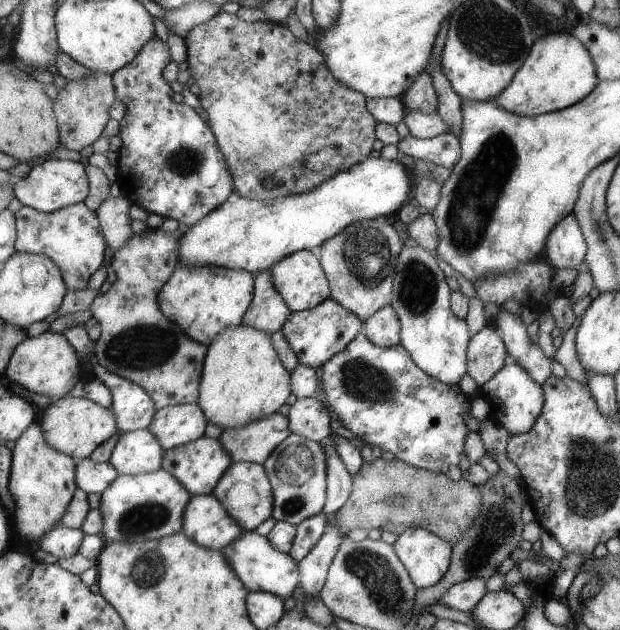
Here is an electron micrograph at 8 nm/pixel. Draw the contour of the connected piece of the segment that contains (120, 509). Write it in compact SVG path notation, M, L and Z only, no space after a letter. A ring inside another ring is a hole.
M162 467L134 476L121 474L101 495L102 535L110 543L146 542L177 533L182 529L182 515L191 497L190 492Z

